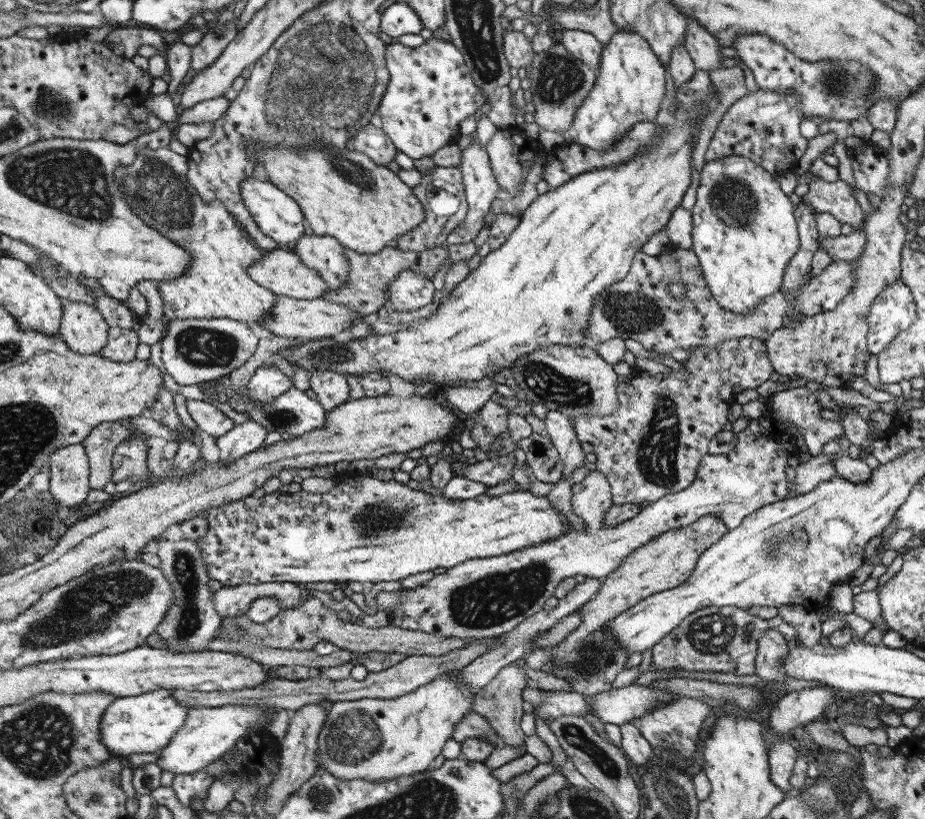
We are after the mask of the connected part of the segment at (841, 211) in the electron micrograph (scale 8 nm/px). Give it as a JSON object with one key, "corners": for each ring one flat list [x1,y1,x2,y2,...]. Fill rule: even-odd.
{"corners":[[813,177,800,204,813,207,816,213,827,213,841,225,851,226,853,232,864,228,861,208,849,193,847,184,838,179,835,184]]}

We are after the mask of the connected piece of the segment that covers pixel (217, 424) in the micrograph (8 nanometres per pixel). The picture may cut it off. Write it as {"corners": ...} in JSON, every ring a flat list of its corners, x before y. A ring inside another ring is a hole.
{"corners":[[185,399,185,408,195,426,215,439,223,436,235,423,217,407,202,400]]}

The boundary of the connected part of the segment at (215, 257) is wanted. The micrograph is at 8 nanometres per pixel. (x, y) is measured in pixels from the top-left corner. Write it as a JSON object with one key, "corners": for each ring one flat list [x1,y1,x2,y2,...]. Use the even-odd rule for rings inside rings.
{"corners":[[140,148,134,161,129,166,121,165,116,170,118,182,126,184,123,193,123,201,130,204,131,211,139,216,143,223,151,226,151,229,159,231,159,235,171,239,171,243,183,247,191,255,189,268,179,278,173,280,157,281,162,309,166,319,188,319,188,318,230,318,242,323,260,322,270,312,274,303,275,295,269,290,257,285,247,277,247,268,251,268,254,262,261,260,263,251,259,250,243,233,235,220,227,214,221,202,209,202,203,204,199,193,188,183,186,172,188,166,187,156,181,156,168,149,163,148]]}

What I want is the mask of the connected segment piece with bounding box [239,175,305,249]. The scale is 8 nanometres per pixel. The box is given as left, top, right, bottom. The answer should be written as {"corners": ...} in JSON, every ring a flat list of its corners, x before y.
{"corners":[[258,175,249,177,240,182,239,194,247,213,257,225,257,229,268,238,271,238,279,247,290,249,301,236,304,235,303,222,305,218,299,206,290,196,279,190,269,180,265,181]]}

